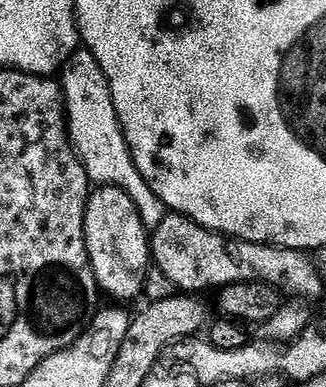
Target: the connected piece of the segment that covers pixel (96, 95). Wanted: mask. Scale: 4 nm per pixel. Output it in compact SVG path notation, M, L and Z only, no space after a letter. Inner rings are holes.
M79 50L68 58L60 73L62 93L66 99L66 126L70 129L70 143L82 159L82 165L95 185L111 184L124 190L136 202L140 218L148 230L156 229L168 214L166 203L144 182L130 156L130 148L122 133L122 123L112 102L112 90L100 62L88 50Z

